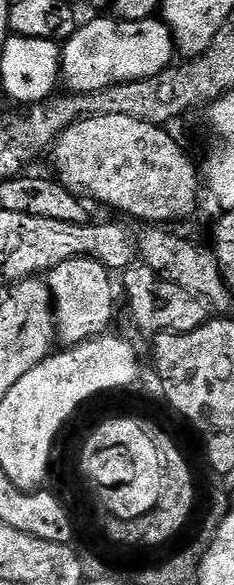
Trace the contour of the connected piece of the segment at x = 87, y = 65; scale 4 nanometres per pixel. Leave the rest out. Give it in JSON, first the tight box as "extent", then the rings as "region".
{"extent":[60,17,175,95],"region":[[[108,17],[109,19],[93,19],[90,23],[82,22],[71,38],[64,40],[60,48],[61,77],[60,82],[65,83],[70,92],[86,95],[99,89],[107,89],[116,83],[130,83],[147,77],[155,77],[166,71],[174,62],[175,44],[173,32],[160,18],[144,19],[124,23],[122,19]]]}

